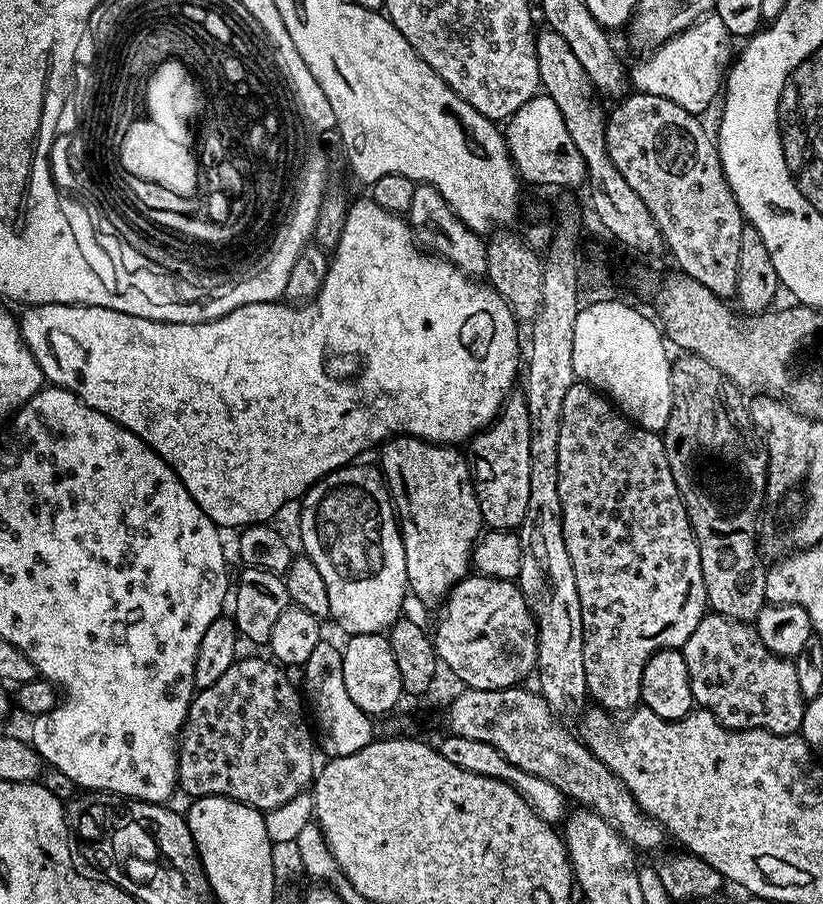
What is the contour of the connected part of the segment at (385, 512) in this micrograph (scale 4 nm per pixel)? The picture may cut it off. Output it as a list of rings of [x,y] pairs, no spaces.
[[[353,462],[347,468],[339,468],[324,476],[312,485],[302,497],[302,505],[304,509],[300,512],[300,540],[304,543],[302,548],[303,555],[310,558],[310,562],[314,562],[314,566],[318,566],[322,579],[326,581],[326,590],[330,594],[330,610],[328,615],[331,623],[336,623],[342,631],[346,632],[349,637],[362,635],[383,633],[385,630],[391,629],[392,623],[401,619],[404,608],[404,595],[409,595],[408,579],[406,578],[406,550],[404,549],[404,533],[400,531],[396,509],[392,502],[392,495],[388,492],[388,485],[384,482],[384,477],[375,467],[367,468],[366,465],[360,464],[364,462]]]

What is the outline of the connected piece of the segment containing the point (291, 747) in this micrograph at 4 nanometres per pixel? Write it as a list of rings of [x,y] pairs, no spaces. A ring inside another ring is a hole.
[[[237,658],[230,670],[226,670],[226,674],[214,682],[214,686],[201,688],[193,695],[178,741],[180,792],[184,791],[188,798],[225,796],[249,804],[251,808],[271,810],[309,791],[317,767],[314,732],[308,729],[309,717],[301,689],[297,685],[295,688],[284,672],[287,671],[281,665],[268,658]]]

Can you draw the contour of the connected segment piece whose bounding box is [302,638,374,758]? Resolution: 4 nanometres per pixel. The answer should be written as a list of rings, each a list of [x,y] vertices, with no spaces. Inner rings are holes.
[[[322,638],[318,642],[318,646],[314,646],[308,661],[302,665],[302,672],[304,672],[302,692],[310,705],[311,715],[314,720],[314,715],[316,715],[316,720],[320,723],[320,732],[318,728],[319,751],[321,753],[324,751],[325,757],[328,758],[354,754],[367,744],[372,743],[374,739],[374,733],[372,733],[373,717],[360,710],[357,703],[350,698],[349,694],[346,694],[346,687],[343,685],[341,653],[341,649],[339,647],[336,649],[328,641],[328,638]]]

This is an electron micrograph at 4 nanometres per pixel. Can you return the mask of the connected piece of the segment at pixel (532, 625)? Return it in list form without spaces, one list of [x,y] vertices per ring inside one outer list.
[[[469,574],[453,586],[443,601],[444,609],[436,620],[436,632],[432,645],[436,648],[436,658],[461,680],[464,688],[474,690],[502,690],[515,688],[528,675],[537,671],[536,659],[539,657],[537,646],[537,626],[527,599],[523,596],[516,580],[499,580],[479,574]]]

